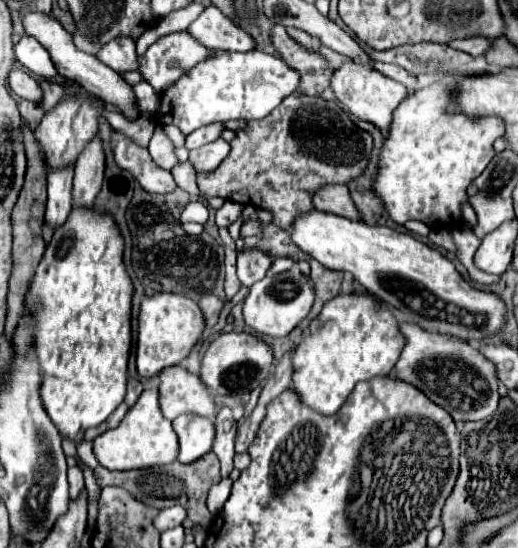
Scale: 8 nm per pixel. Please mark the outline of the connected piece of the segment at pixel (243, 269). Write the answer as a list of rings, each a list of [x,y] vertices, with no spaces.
[[[244,247],[238,251],[238,279],[242,285],[252,287],[256,281],[260,281],[266,271],[272,265],[270,253],[256,249],[256,247]]]

